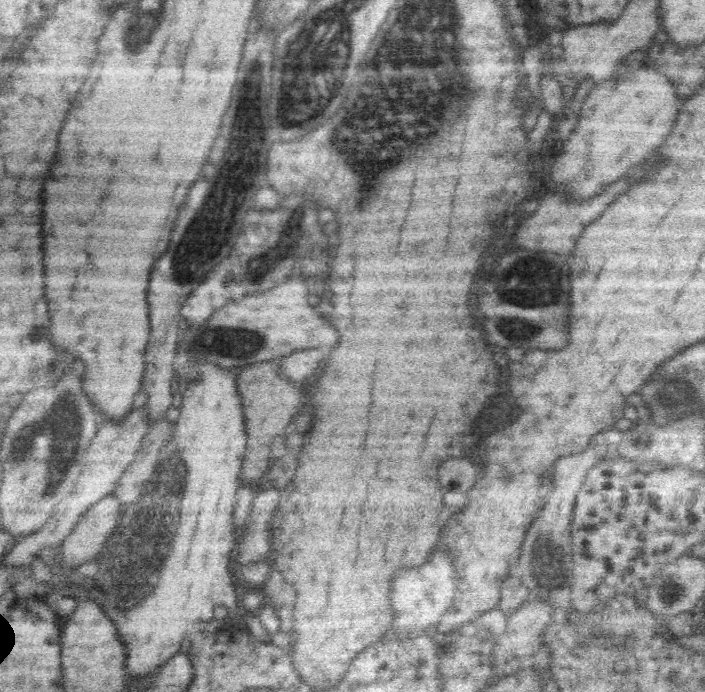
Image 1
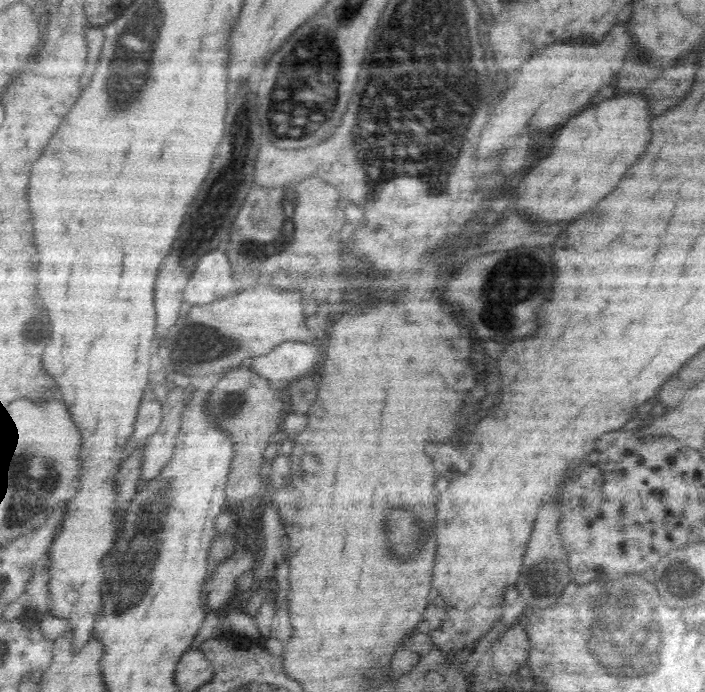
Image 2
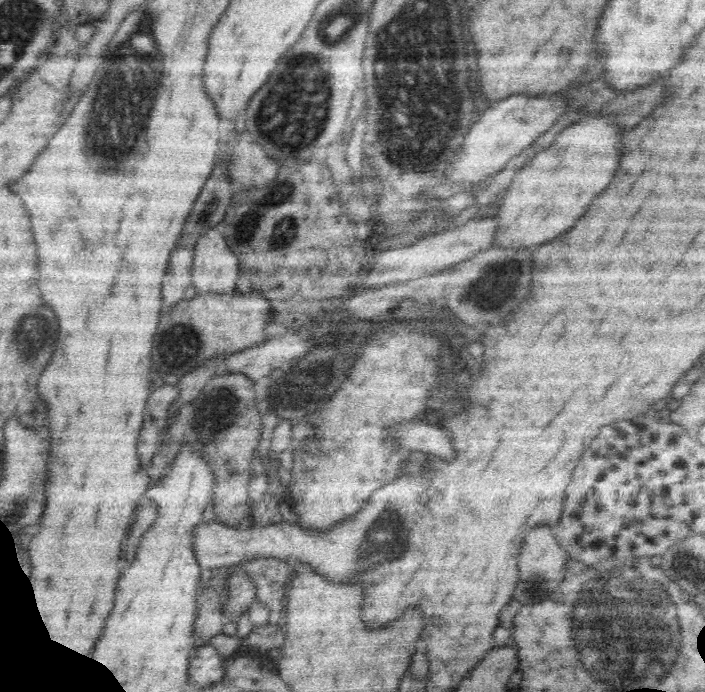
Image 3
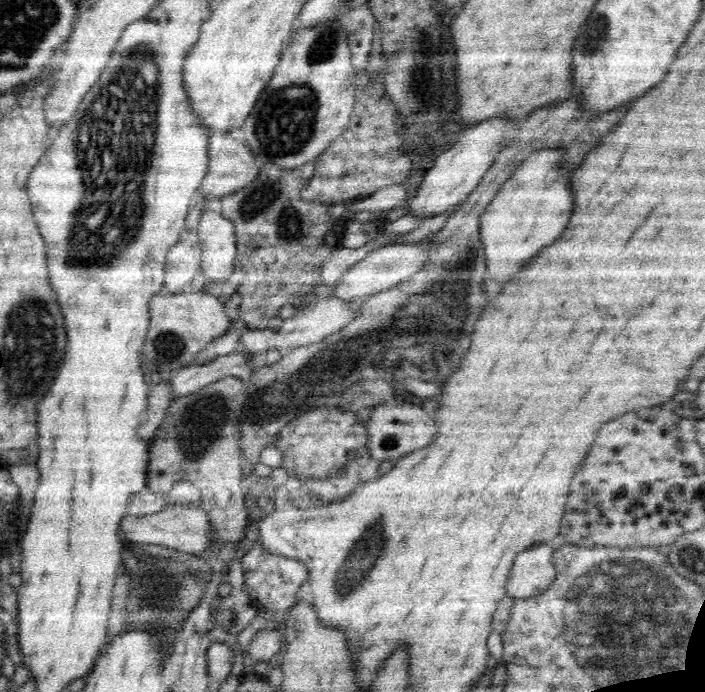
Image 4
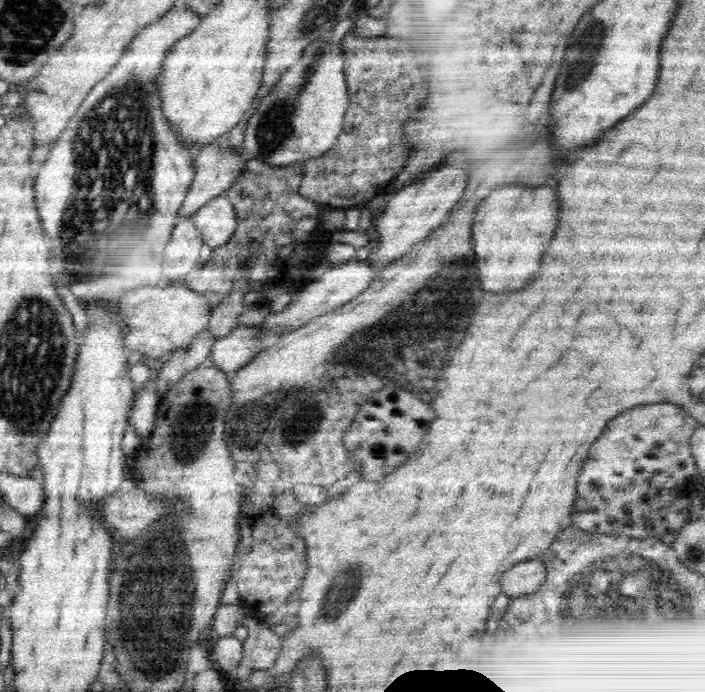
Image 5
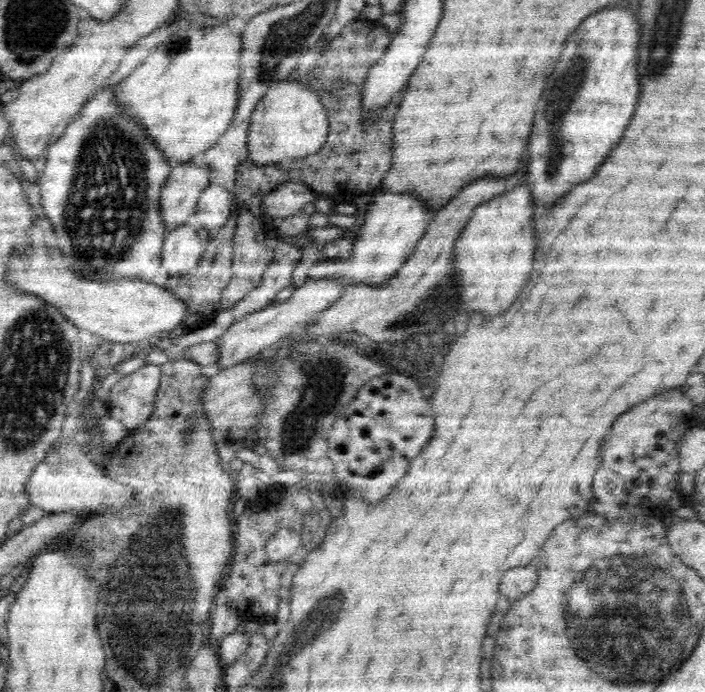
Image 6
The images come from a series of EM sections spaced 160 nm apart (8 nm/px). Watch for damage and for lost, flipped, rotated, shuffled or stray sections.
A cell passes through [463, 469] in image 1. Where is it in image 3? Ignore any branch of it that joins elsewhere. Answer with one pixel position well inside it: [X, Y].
[416, 437]

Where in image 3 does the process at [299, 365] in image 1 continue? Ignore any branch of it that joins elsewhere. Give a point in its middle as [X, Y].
[278, 353]

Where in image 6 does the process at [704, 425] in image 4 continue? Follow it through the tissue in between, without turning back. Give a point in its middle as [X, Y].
[697, 448]

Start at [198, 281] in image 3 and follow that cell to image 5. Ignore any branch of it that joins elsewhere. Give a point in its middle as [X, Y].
[217, 221]

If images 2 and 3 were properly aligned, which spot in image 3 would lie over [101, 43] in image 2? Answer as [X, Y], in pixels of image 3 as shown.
[101, 43]

